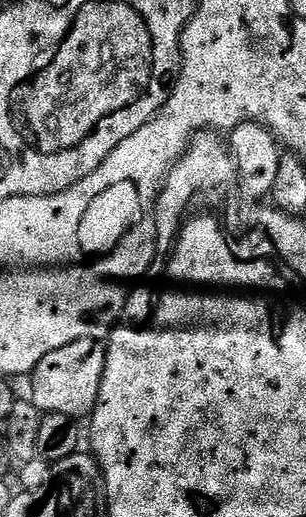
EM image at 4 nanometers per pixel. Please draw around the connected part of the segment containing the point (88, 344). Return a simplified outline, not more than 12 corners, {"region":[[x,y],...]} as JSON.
{"region":[[73,340],[29,375],[42,415],[86,419],[105,376],[106,345]]}

